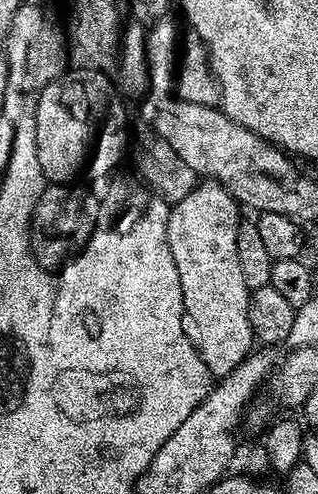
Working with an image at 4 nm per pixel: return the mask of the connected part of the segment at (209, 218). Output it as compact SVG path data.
M201 182L179 204L171 208L169 234L169 248L173 250L173 260L177 262L177 274L181 278L183 287L183 325L187 327L187 337L199 352L200 358L210 370L212 377L222 378L230 376L239 369L243 361L251 355L257 341L255 331L249 318L251 293L241 258L239 257L239 220L241 205L230 192L221 184Z

